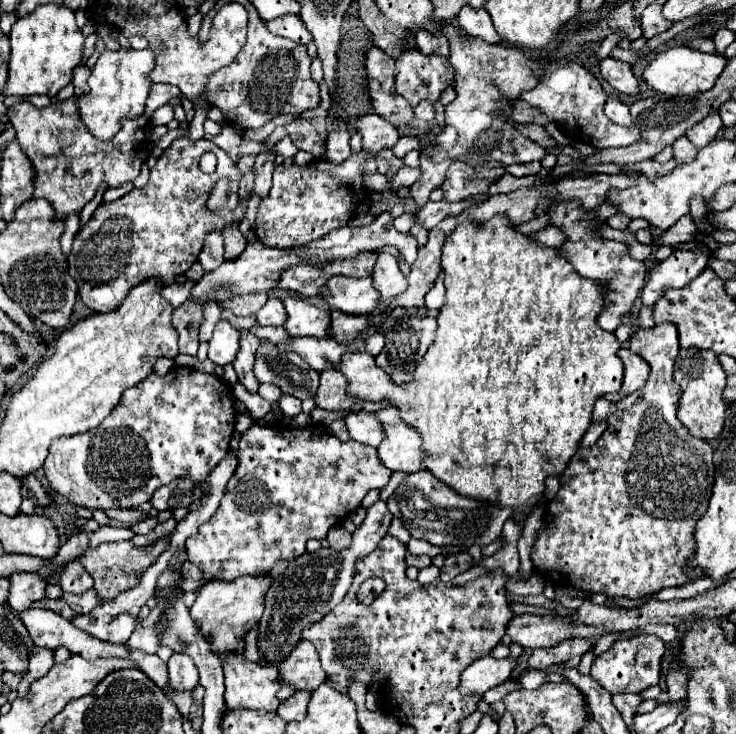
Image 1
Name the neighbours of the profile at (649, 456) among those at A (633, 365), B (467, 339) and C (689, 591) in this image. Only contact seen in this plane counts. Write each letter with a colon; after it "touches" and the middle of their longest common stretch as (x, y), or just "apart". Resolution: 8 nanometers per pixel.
A: touches (647, 377)
B: touches (568, 462)
C: touches (677, 586)

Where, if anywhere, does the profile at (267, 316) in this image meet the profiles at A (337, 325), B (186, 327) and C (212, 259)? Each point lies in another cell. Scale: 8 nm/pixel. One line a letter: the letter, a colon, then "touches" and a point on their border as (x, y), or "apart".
A: apart
B: apart
C: apart

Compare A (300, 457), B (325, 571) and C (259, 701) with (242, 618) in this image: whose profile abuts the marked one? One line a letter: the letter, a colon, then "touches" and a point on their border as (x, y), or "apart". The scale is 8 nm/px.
A: touches (236, 578)
B: touches (264, 601)
C: touches (227, 653)

